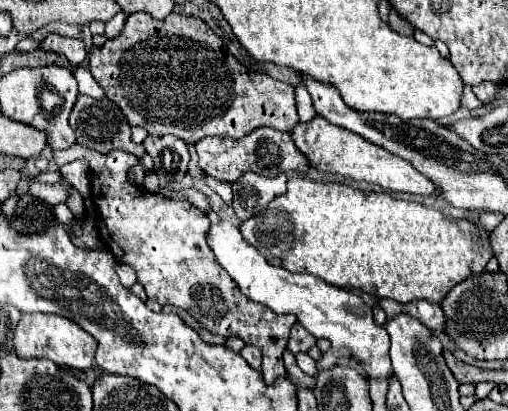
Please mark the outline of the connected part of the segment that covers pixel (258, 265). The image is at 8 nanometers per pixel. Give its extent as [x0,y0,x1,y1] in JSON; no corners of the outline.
[206,219,392,379]

